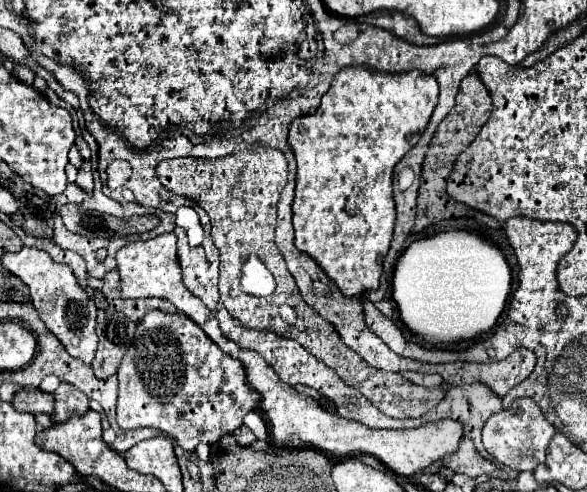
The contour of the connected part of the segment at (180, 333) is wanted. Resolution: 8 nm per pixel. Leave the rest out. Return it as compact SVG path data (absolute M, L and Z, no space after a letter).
M150 311L146 319L138 325L134 343L118 367L118 425L122 429L156 427L174 437L174 441L186 449L194 451L200 443L212 445L226 433L232 433L242 425L248 411L258 405L260 395L246 383L246 373L242 363L226 355L190 317L184 313L166 315L162 311Z

